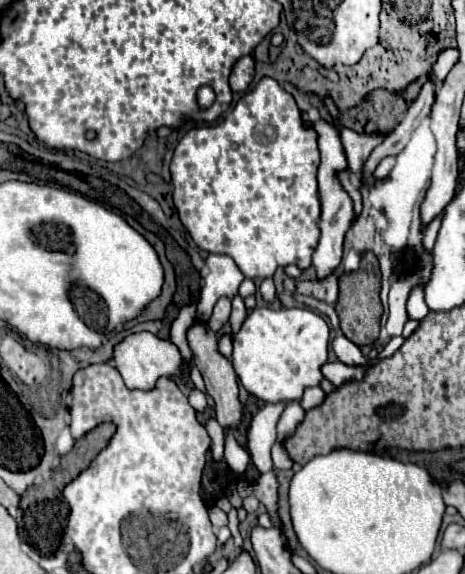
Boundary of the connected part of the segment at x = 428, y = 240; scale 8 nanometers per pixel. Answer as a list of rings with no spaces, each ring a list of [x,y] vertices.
[[[443,212],[435,219],[433,219],[427,226],[427,229],[424,233],[425,236],[423,238],[423,247],[425,248],[425,250],[432,250],[434,248],[436,237],[441,225],[442,214]]]

